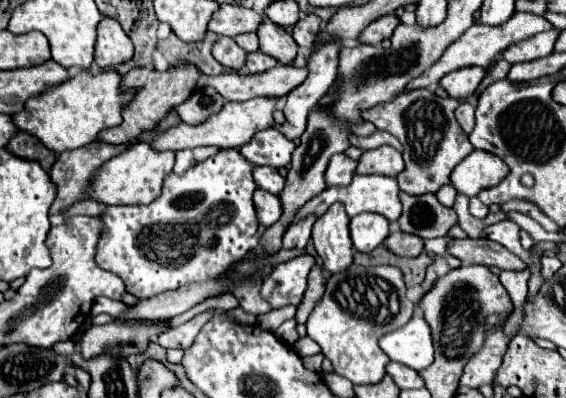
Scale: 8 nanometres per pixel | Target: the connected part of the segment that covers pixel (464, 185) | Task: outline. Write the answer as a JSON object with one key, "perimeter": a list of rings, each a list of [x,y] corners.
{"perimeter":[[[473,150],[451,174],[453,188],[459,194],[475,196],[483,188],[491,188],[509,174],[505,162],[499,156],[493,156],[483,150]]]}

